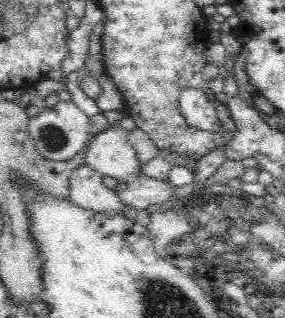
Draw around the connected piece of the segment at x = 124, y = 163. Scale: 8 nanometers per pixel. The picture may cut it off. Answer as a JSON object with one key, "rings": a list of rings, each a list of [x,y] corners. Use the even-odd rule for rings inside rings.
{"rings":[[[117,123],[109,124],[90,138],[84,151],[84,165],[88,165],[102,176],[128,182],[140,174],[140,163],[128,143],[129,132]]]}

